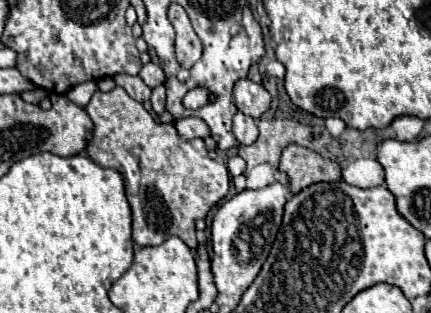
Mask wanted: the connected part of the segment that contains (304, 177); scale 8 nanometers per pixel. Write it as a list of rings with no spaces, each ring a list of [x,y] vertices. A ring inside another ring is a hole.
[[[289,144],[287,148],[283,148],[279,170],[289,174],[293,194],[317,182],[341,180],[341,166],[337,162],[327,160],[315,150],[299,144]]]

